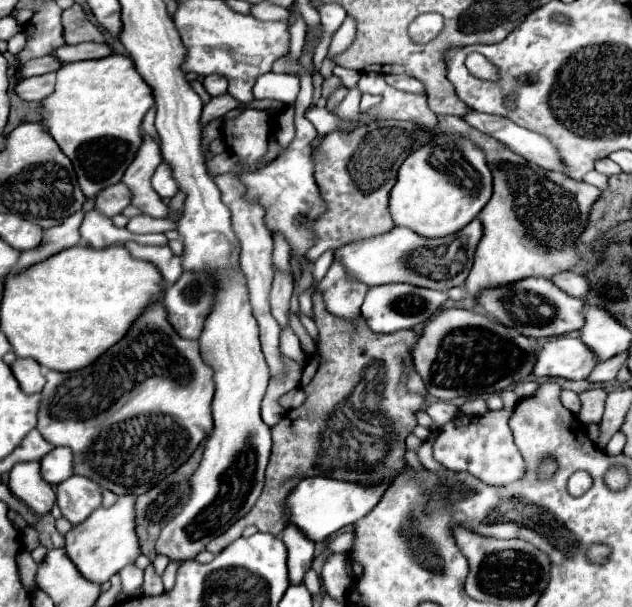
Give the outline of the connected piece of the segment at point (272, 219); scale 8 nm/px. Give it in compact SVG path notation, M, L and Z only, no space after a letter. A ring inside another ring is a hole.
M305 54L301 58L301 72L299 72L299 80L301 80L301 92L297 96L297 102L295 102L295 140L291 142L291 146L287 148L285 154L281 154L279 158L275 158L269 166L249 174L245 186L247 186L247 196L249 198L255 198L263 204L263 208L267 210L267 224L271 226L271 230L279 230L285 234L285 238L289 240L291 248L295 250L299 262L301 262L301 270L309 266L309 262L305 260L305 252L307 248L311 248L313 244L313 234L309 230L305 230L303 226L297 224L295 216L297 214L305 214L307 218L315 218L317 214L321 214L325 210L325 204L319 196L319 190L317 190L317 184L313 180L313 162L311 162L311 148L309 148L309 142L317 136L317 130L315 126L303 116L305 110L311 106L311 100L313 100L313 84L311 84L311 74L309 74L309 68L313 66L313 54Z

